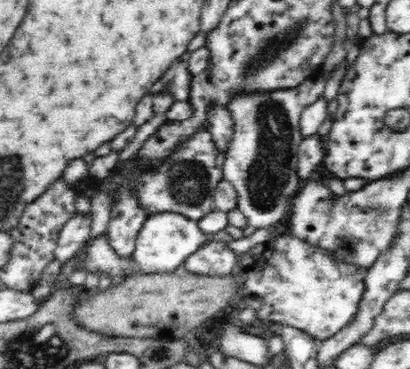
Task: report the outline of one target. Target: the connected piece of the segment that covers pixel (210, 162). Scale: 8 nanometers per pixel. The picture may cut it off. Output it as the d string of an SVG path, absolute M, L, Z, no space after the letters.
M199 131L194 137L177 154L159 163L158 170L147 175L141 184L142 205L148 214L170 211L197 221L215 210L214 188L224 178L222 165L226 154L217 150L209 131Z

